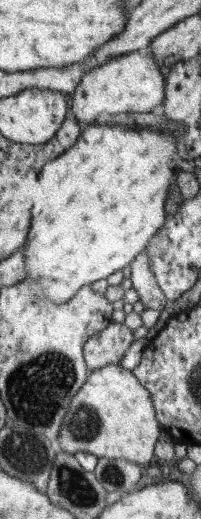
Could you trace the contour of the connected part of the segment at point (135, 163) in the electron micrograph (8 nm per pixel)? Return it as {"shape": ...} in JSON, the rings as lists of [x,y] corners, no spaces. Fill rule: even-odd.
{"shape":[[[93,122],[84,126],[78,141],[69,150],[55,158],[53,162],[47,162],[47,165],[43,166],[42,173],[39,174],[39,193],[35,195],[35,205],[31,209],[31,219],[29,219],[29,227],[27,227],[27,235],[30,237],[28,237],[29,241],[23,245],[23,255],[25,255],[25,279],[35,281],[36,286],[39,286],[44,292],[44,298],[51,299],[53,303],[65,303],[73,298],[83,285],[91,285],[95,281],[105,279],[111,273],[127,267],[137,254],[144,251],[147,242],[155,237],[167,218],[165,200],[167,200],[167,194],[171,190],[171,184],[177,183],[177,174],[181,172],[175,159],[181,160],[179,153],[177,153],[177,144],[181,143],[182,140],[183,136],[178,138],[174,134],[166,135],[149,128],[133,130],[108,125],[99,126]]]}

